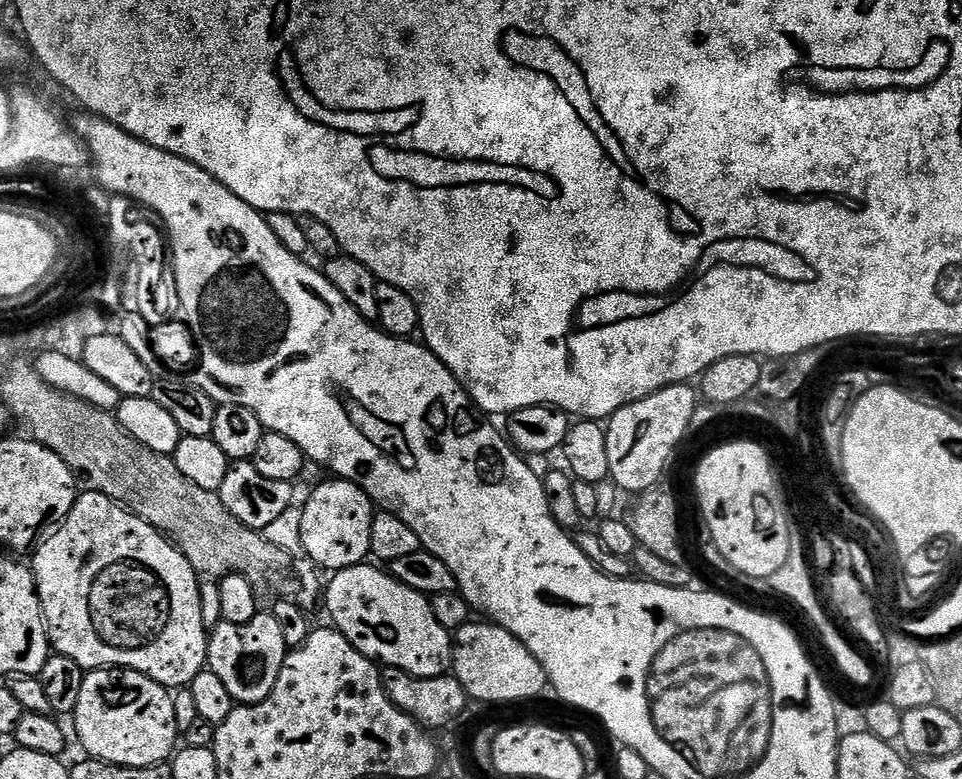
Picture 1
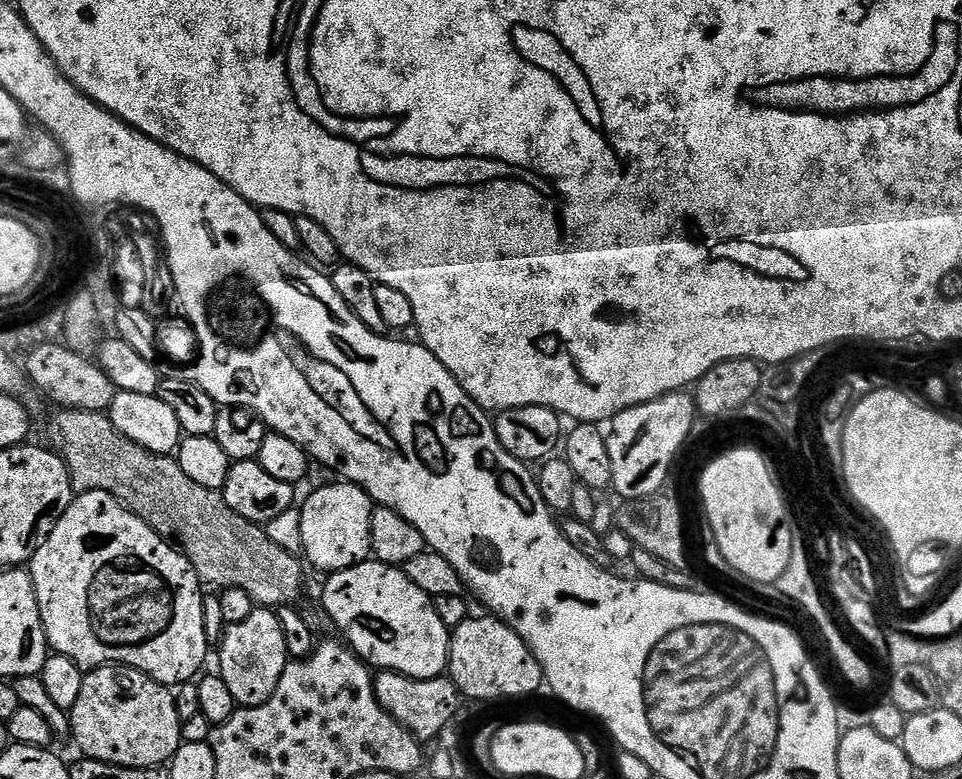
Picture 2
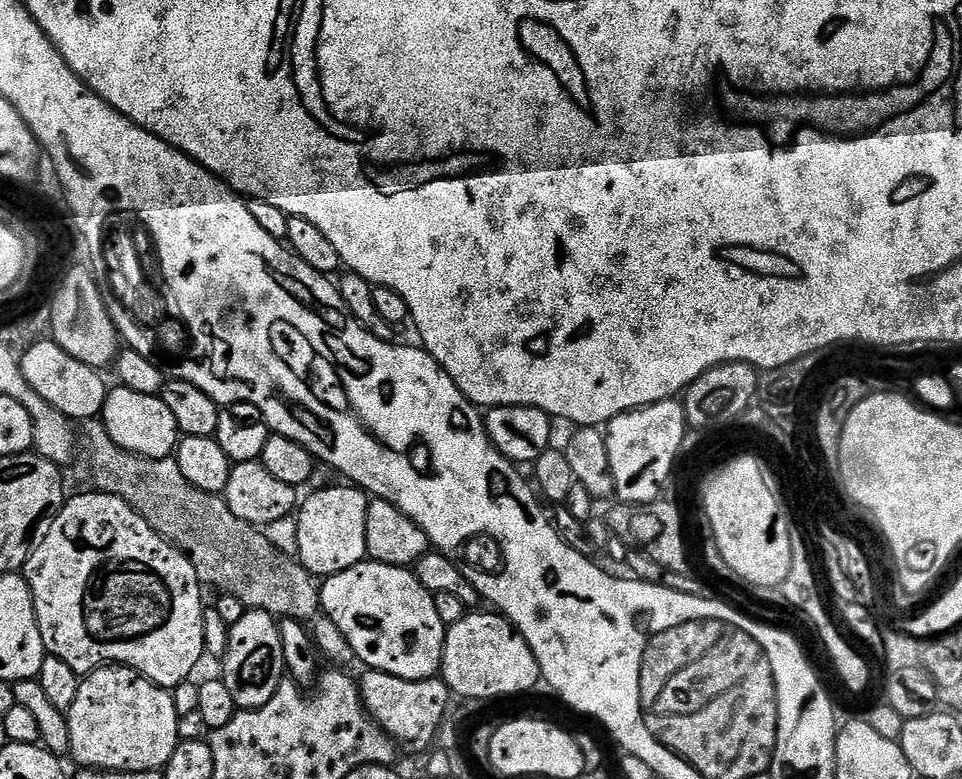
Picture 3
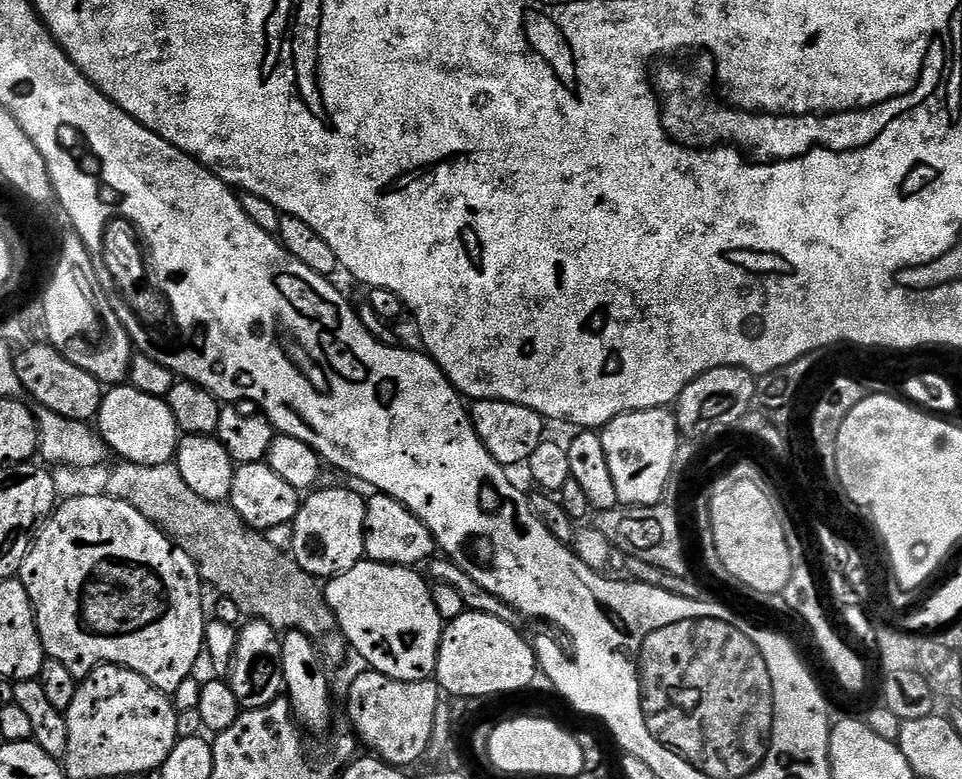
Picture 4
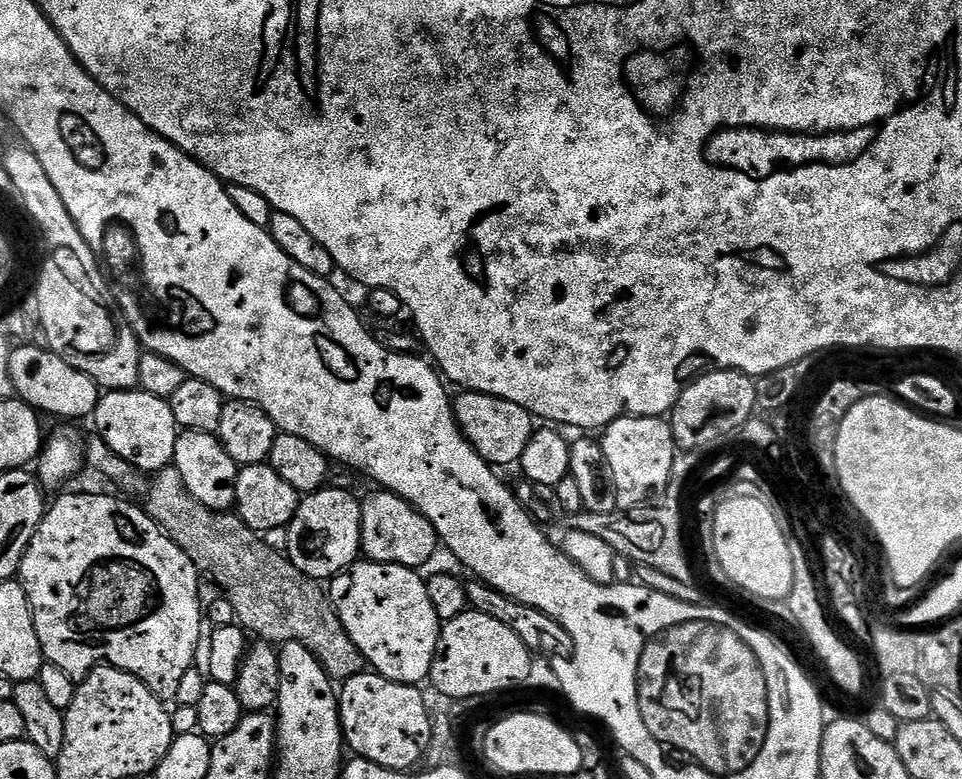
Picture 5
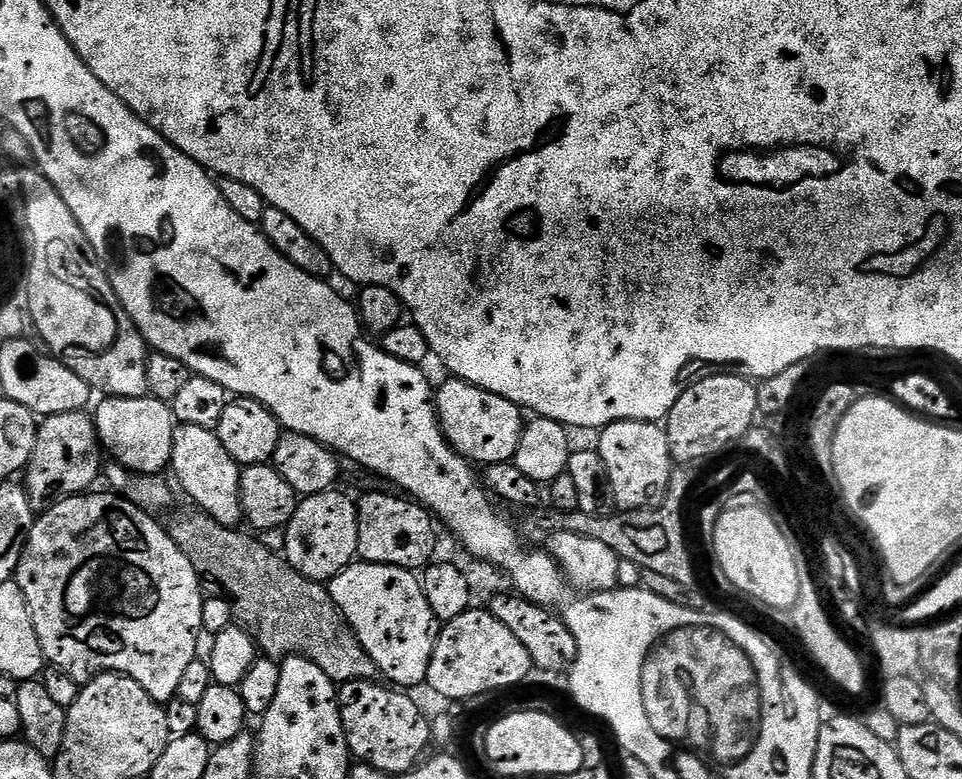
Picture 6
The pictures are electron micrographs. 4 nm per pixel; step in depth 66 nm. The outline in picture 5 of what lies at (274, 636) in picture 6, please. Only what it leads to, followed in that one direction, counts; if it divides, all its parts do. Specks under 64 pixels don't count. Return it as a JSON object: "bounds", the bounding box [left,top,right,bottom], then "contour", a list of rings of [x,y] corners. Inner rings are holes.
{"bounds":[146,466,365,682],"contour":[[[175,466],[166,467],[161,472],[155,473],[146,493],[147,500],[148,516],[188,555],[190,562],[194,562],[197,572],[207,579],[209,576],[224,591],[221,593],[230,602],[230,606],[234,606],[236,619],[245,633],[253,637],[256,635],[256,638],[273,646],[286,644],[306,646],[306,650],[310,650],[310,654],[318,658],[320,665],[336,682],[349,680],[354,674],[365,671],[364,655],[358,650],[358,646],[354,646],[350,634],[346,634],[329,593],[325,589],[323,592],[320,589],[323,587],[317,581],[302,574],[302,570],[298,570],[298,566],[294,566],[285,553],[270,550],[264,539],[254,530],[250,530],[250,526],[246,526],[246,522],[242,522],[239,516],[231,511],[215,512],[192,499],[192,495],[185,490]]]}

